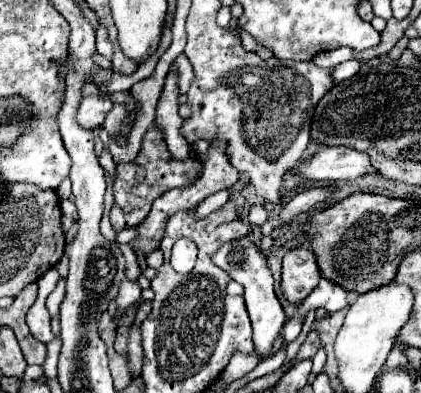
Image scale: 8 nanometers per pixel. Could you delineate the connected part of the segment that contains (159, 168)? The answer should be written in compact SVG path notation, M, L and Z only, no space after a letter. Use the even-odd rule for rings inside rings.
M153 127L143 135L143 143L141 143L141 151L139 155L131 161L131 163L117 163L115 169L115 185L113 185L113 193L115 193L115 205L111 209L111 225L115 231L121 229L131 229L137 227L139 223L145 221L145 217L149 215L149 209L153 205L153 201L157 197L161 197L165 191L169 189L177 189L183 185L191 185L193 181L197 181L197 175L203 173L203 165L199 159L189 157L189 159L175 159L171 157L167 143L163 141L163 131ZM137 165L143 165L147 169L147 177L141 185L135 185L135 169Z

